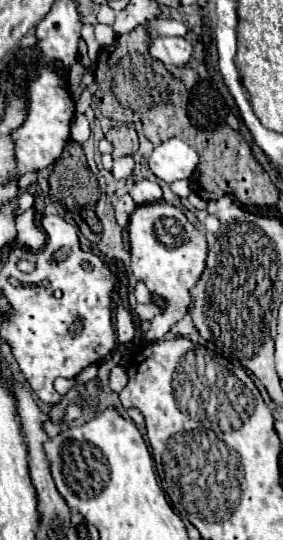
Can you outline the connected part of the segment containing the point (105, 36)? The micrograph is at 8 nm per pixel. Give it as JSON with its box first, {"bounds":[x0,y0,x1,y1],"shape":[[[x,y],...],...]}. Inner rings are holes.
{"bounds":[95,25,117,47],"shape":[[[97,25],[95,27],[95,39],[101,47],[107,47],[107,45],[113,45],[117,41],[117,33],[109,27],[109,25]]]}

